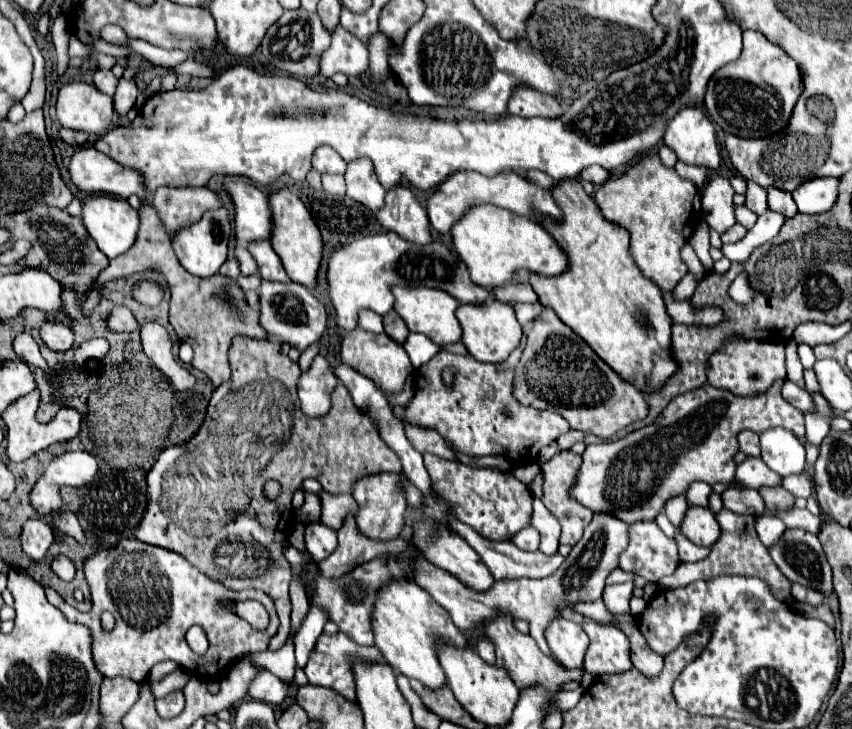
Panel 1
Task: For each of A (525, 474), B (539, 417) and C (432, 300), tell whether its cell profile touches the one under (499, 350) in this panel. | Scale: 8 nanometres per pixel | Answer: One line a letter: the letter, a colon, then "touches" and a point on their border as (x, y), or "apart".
A: apart
B: touches (481, 361)
C: touches (458, 321)

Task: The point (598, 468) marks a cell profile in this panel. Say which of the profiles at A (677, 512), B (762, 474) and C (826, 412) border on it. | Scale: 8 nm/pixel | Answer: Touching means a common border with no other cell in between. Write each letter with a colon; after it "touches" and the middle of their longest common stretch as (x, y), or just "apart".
A: touches (671, 498)
B: touches (735, 473)
C: touches (805, 426)

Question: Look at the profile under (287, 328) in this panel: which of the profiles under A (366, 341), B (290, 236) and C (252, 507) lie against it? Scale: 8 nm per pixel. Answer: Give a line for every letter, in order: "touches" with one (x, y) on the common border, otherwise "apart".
A: apart
B: touches (301, 284)
C: touches (275, 339)

